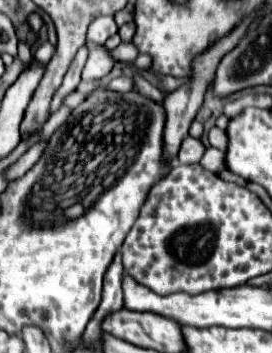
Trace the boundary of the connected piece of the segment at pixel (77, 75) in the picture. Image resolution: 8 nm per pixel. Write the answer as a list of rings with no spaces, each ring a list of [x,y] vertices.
[[[81,47],[77,54],[75,55],[75,59],[71,61],[71,65],[69,65],[69,71],[65,73],[65,79],[63,79],[63,85],[57,89],[57,93],[55,93],[55,97],[53,97],[53,103],[51,103],[51,111],[57,111],[59,107],[61,107],[61,103],[63,103],[63,97],[67,95],[67,93],[71,93],[71,91],[75,91],[75,87],[81,81],[81,74],[87,61],[89,55],[89,51],[87,47]]]

